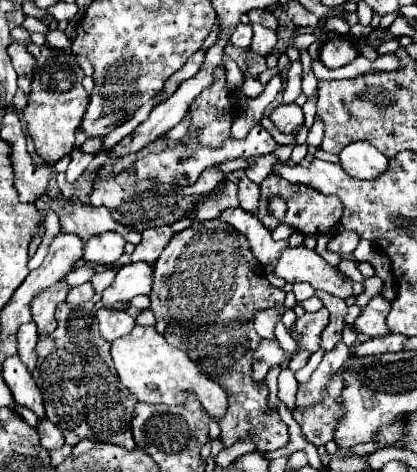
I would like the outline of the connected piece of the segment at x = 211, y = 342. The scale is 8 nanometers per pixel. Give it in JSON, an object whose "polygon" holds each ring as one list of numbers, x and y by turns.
{"polygon":[[220,219,200,221,176,233,154,265,150,309,156,317,158,333,164,335,164,339,172,347,188,353,188,357,196,361,210,379,216,379,228,393,228,411,220,419,224,447,230,447,242,439,252,439,256,443,256,449,276,449,276,439,278,447,284,447,288,443,288,427,280,419,278,411,272,411,268,407,266,383,252,381,252,353,262,341,262,337,258,337,258,333,254,331,254,315,260,309,270,309,284,303,284,297,284,289,272,287,268,283,262,265,250,251,248,239]]}

